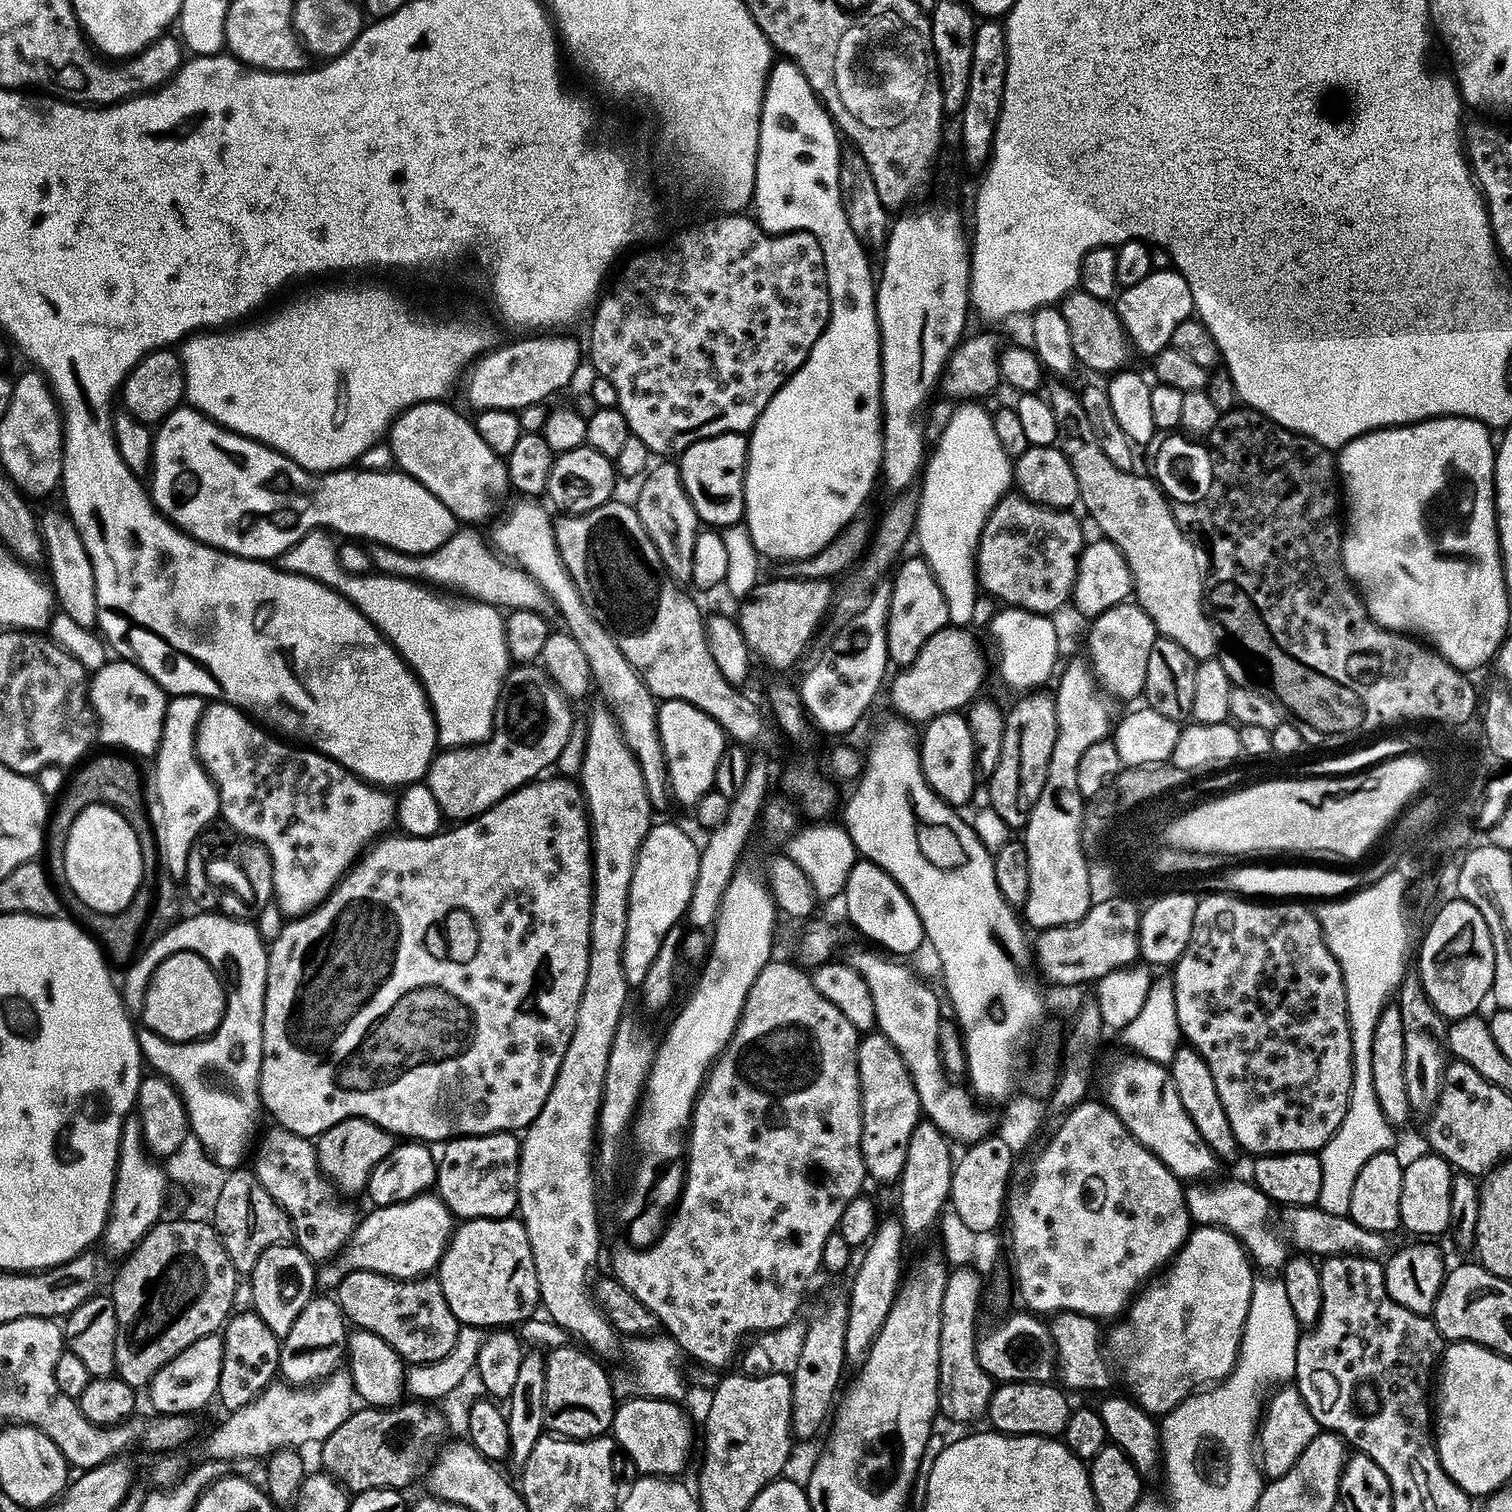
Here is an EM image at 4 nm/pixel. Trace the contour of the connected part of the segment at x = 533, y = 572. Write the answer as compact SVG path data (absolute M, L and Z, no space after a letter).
M521 499L521 504L516 504L504 516L504 521L493 530L490 535L491 543L495 551L499 553L505 561L515 562L523 568L529 576L532 576L543 586L544 592L547 593L551 603L556 604L564 618L567 633L580 645L584 655L588 658L590 664L591 677L595 687L602 694L605 702L603 704L616 720L623 730L623 738L629 750L635 754L643 774L643 781L646 783L646 792L650 796L652 809L655 813L666 811L672 806L671 784L669 782L668 764L665 761L665 750L662 746L659 726L659 707L657 699L651 694L649 688L644 684L644 679L638 671L625 658L618 648L617 642L608 630L599 622L594 614L591 605L587 602L585 595L580 591L578 584L575 583L566 566L563 565L562 555L559 554L558 542L556 541L556 525L553 518L548 517L549 509L538 504L535 499Z

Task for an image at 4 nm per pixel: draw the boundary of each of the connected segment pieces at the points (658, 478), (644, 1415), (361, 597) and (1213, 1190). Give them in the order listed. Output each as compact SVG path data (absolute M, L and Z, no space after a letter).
M679 463L658 464L647 473L642 496L635 509L642 518L642 526L646 526L646 534L650 534L658 546L660 560L666 562L668 572L681 585L688 586L693 583L695 542L702 531L702 525L694 510L694 502L690 502L684 489Z
M628 1398L616 1409L611 1435L619 1451L632 1459L641 1477L680 1478L691 1462L692 1443L696 1436L692 1424L679 1403L668 1400Z
M320 530L309 531L308 536L298 541L282 558L283 571L316 580L339 592L387 638L389 644L400 653L400 657L408 663L409 668L423 684L428 701L432 704L432 712L436 715L440 744L445 749L470 748L474 744L485 744L496 727L496 707L510 671L505 613L500 608L492 608L488 604L441 594L414 580L400 580L396 576L379 574L353 576L344 569L341 553L338 548L336 552L331 538L324 532L316 531Z
M1224 1182L1216 1186L1194 1184L1186 1191L1187 1208L1197 1227L1222 1228L1238 1237L1246 1248L1251 1261L1264 1272L1278 1272L1290 1258L1285 1244L1270 1224L1274 1205L1264 1192L1253 1183Z

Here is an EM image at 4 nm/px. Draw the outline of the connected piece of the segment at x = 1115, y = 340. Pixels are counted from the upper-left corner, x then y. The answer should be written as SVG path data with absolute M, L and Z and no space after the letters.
M1077 290L1065 296L1062 311L1066 318L1066 326L1070 326L1070 338L1074 342L1076 359L1092 372L1108 372L1115 374L1129 367L1128 359L1134 356L1134 349L1124 330L1124 323L1115 307L1107 300L1094 298L1094 294Z

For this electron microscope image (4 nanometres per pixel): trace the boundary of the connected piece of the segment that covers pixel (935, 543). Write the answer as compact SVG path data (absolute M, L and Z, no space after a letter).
M964 402L952 416L952 421L944 428L940 436L940 445L936 453L931 453L930 461L923 475L924 492L919 493L920 516L916 520L916 536L922 551L922 559L934 570L942 594L946 594L948 618L955 627L968 628L976 616L976 592L978 593L978 573L976 571L976 554L980 551L980 539L988 519L998 507L1000 501L1014 488L1014 464L1003 449L995 433L993 413L987 412L976 402Z

